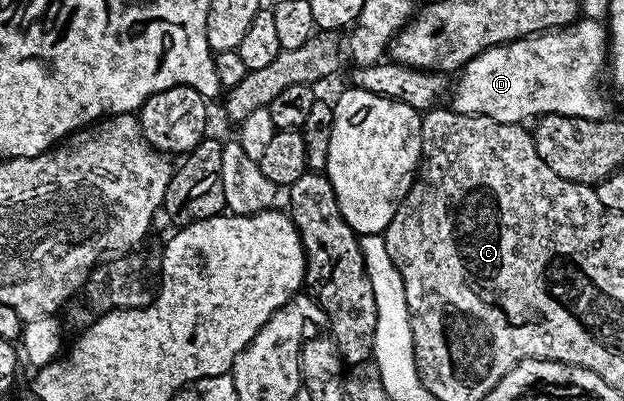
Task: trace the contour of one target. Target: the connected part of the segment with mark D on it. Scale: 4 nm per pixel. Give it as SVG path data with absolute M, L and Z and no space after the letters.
M579 19L565 29L550 29L534 37L522 37L478 53L462 66L457 74L458 86L453 86L452 107L457 113L475 113L500 123L517 125L539 115L559 113L562 117L583 117L601 121L607 116L606 101L598 90L598 76L608 65L608 29L601 20Z

